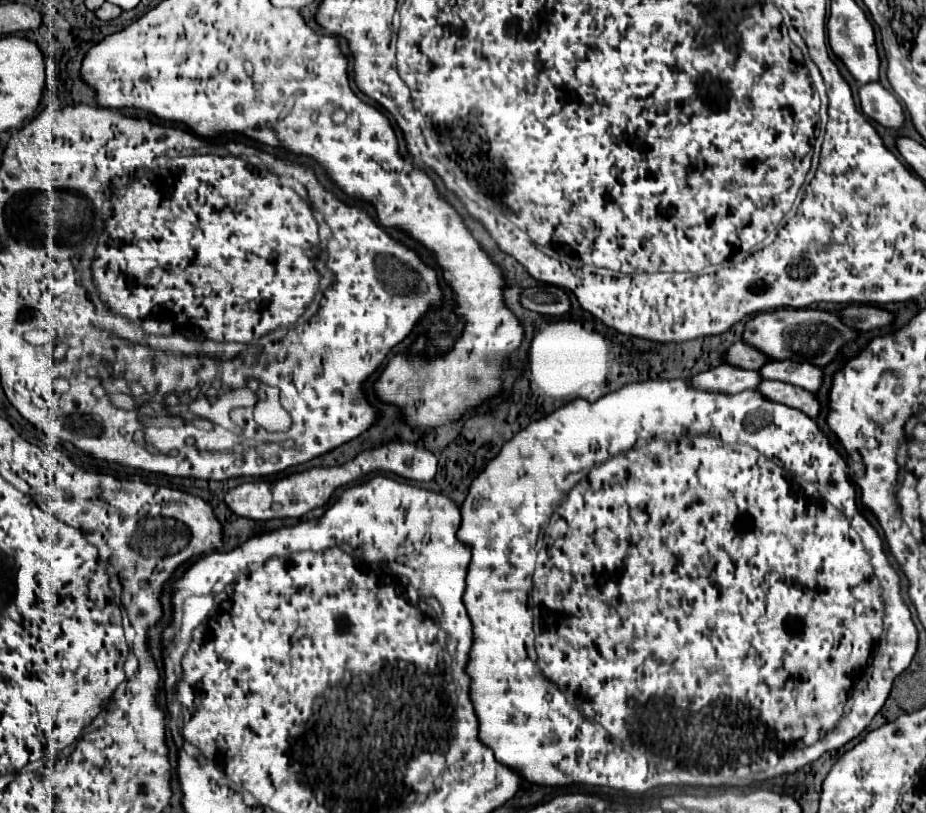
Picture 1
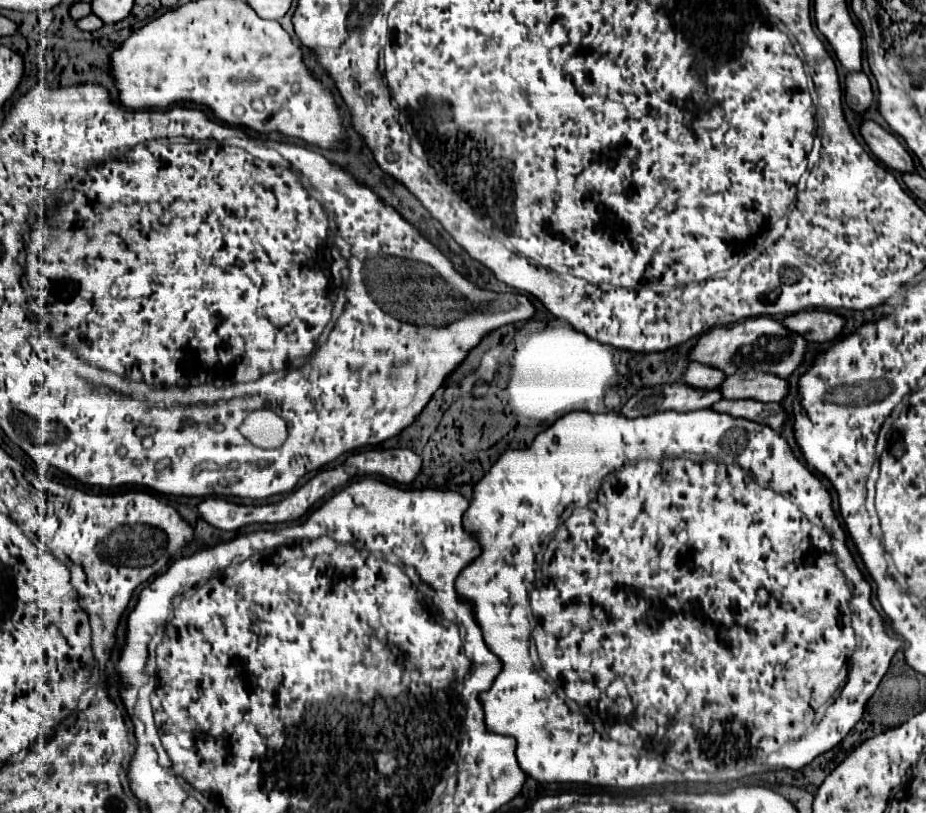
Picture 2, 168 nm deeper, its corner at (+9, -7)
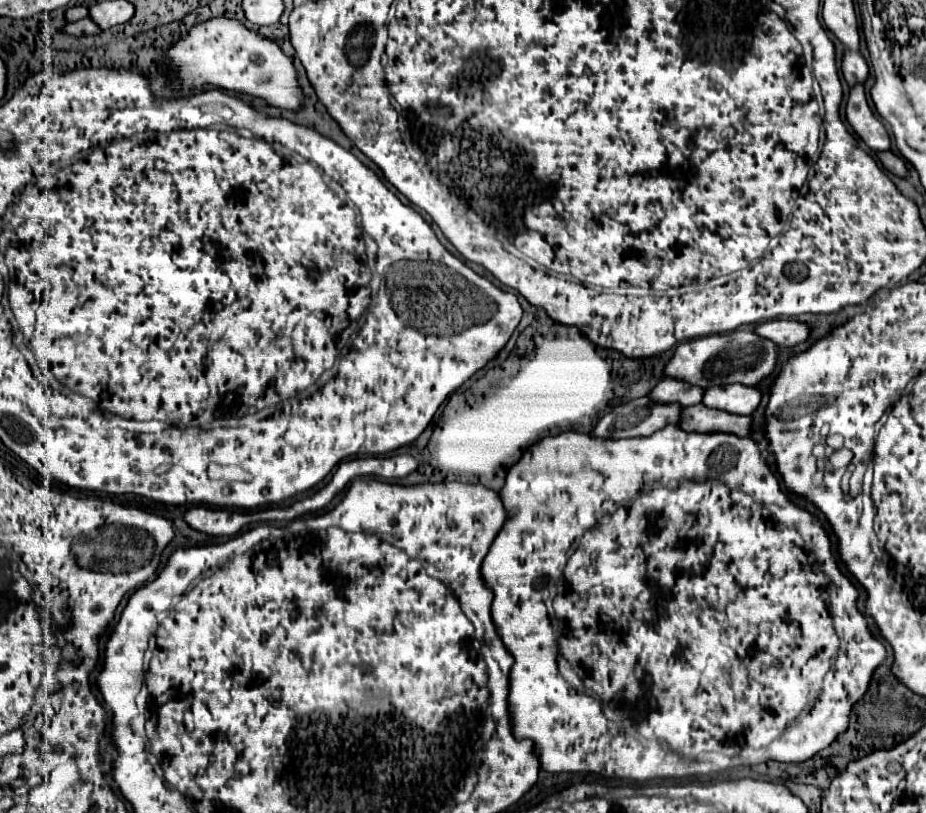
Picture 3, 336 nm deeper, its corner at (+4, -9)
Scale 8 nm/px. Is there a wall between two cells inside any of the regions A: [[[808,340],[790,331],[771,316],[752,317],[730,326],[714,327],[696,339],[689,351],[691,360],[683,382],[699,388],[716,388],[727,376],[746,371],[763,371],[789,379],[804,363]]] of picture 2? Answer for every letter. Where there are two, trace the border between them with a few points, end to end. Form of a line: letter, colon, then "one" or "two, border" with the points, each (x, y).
A: two, border (691, 361), (698, 360), (707, 365), (716, 366), (726, 376)

